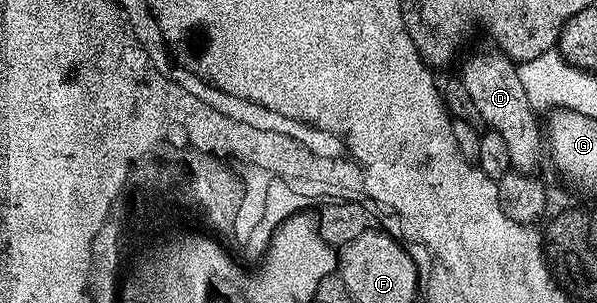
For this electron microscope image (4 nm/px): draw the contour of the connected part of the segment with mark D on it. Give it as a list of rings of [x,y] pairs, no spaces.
[[[492,51],[473,57],[459,70],[461,82],[467,87],[482,122],[492,132],[505,140],[507,151],[511,154],[513,169],[519,173],[536,174],[543,157],[543,125],[537,122],[538,114],[523,91],[518,66],[503,53]]]

